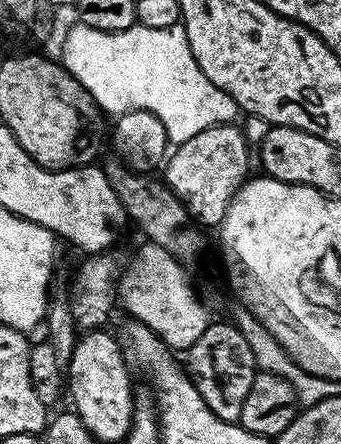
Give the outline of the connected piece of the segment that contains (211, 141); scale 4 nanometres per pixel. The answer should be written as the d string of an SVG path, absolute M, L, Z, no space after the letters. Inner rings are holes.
M236 125L206 129L198 133L198 137L190 137L190 141L179 144L167 156L163 171L163 178L170 181L172 192L184 202L189 216L193 220L201 219L196 221L205 228L215 228L224 222L228 206L250 175L248 147L244 144L244 135ZM220 139L224 139L224 143Z

